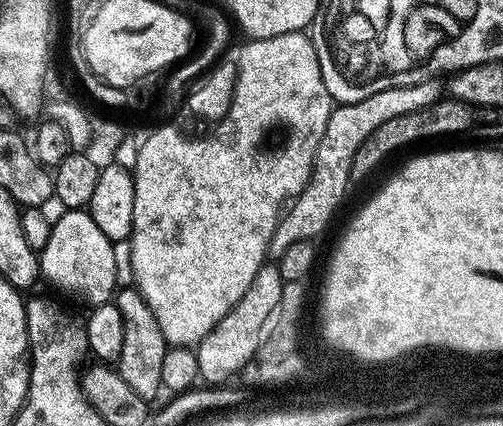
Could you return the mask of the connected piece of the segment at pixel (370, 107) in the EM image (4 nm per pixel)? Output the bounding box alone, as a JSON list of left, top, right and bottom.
[268,78,442,262]

